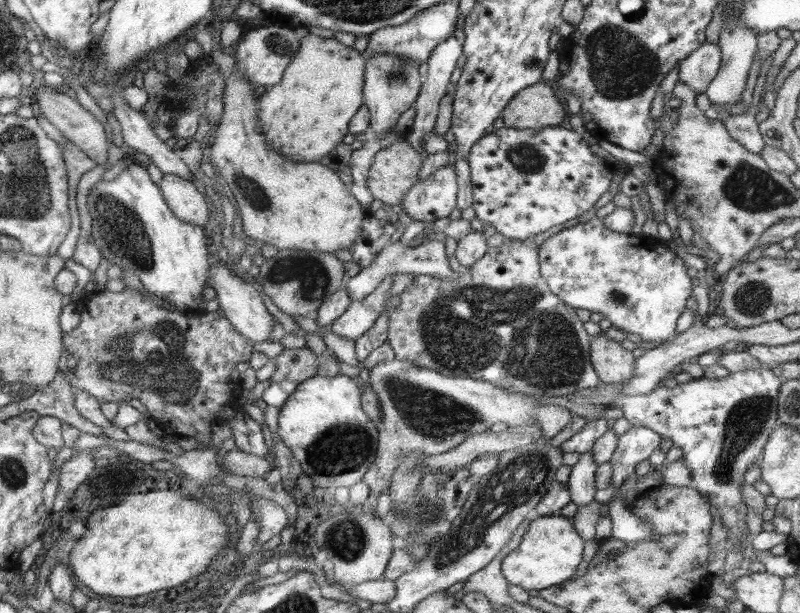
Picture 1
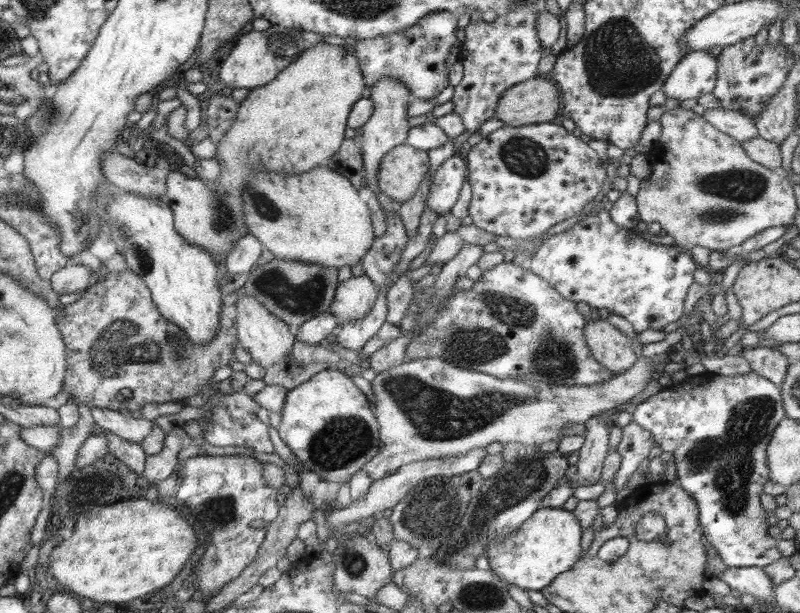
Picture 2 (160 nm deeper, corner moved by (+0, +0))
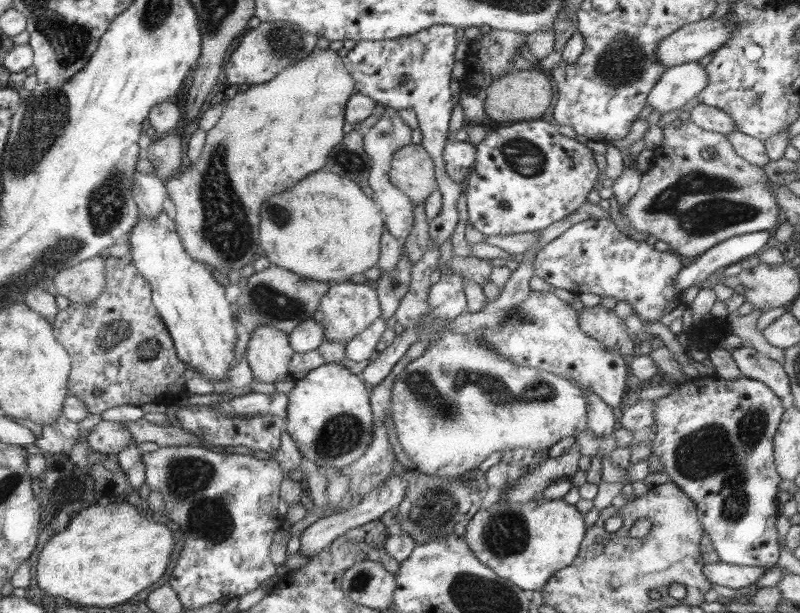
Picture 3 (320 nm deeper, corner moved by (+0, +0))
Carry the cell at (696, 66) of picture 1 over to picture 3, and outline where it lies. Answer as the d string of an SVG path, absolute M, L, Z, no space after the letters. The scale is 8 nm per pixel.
M699 61L672 66L662 73L660 80L648 93L647 105L662 115L680 109L697 96L707 82L705 68Z

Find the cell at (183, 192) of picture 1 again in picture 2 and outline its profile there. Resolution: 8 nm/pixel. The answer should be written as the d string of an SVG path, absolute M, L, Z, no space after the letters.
M320 42L314 46L310 46L293 62L292 65L287 66L275 79L276 82L272 82L270 86L261 86L255 89L251 89L249 94L239 102L238 111L236 112L236 119L230 129L224 134L223 138L216 143L216 160L220 160L220 179L216 181L207 181L199 178L188 179L184 174L176 171L167 176L167 191L166 198L168 198L169 206L173 209L173 219L176 229L182 234L186 241L193 243L194 246L200 246L202 250L208 250L210 254L214 255L214 258L224 260L229 253L229 250L233 248L232 240L236 244L236 240L249 234L248 223L245 221L245 206L242 200L242 192L244 192L244 186L246 182L250 181L254 171L258 171L260 168L264 170L272 170L272 172L284 172L284 174L301 174L308 172L318 167L326 167L328 160L338 152L344 140L344 130L346 130L346 118L349 118L353 110L353 106L364 96L366 96L366 82L365 77L360 67L360 59L355 53L346 50L345 46L334 46L330 43Z

